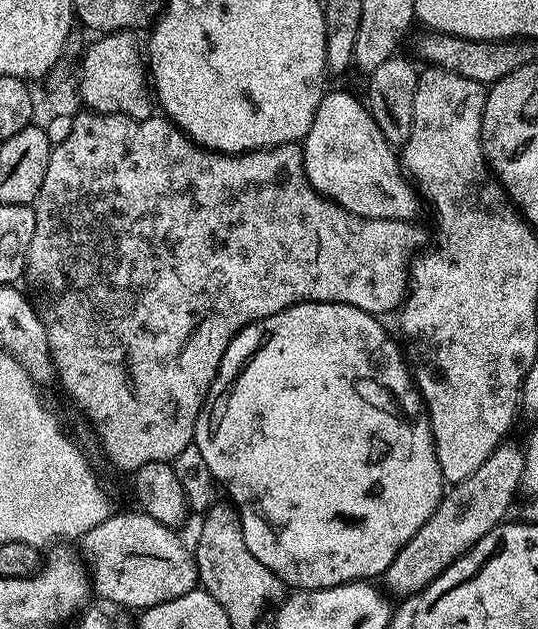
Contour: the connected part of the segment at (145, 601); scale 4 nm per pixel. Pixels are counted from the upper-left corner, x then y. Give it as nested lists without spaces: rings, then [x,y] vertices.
[[[132,508],[124,514],[112,513],[97,528],[89,528],[81,540],[83,554],[81,561],[89,575],[89,586],[95,590],[107,602],[115,606],[128,606],[134,612],[142,612],[153,608],[157,604],[165,604],[169,600],[177,600],[177,596],[185,596],[190,590],[199,586],[199,573],[195,563],[195,555],[192,547],[187,546],[178,538],[172,527],[153,520],[153,516]]]

